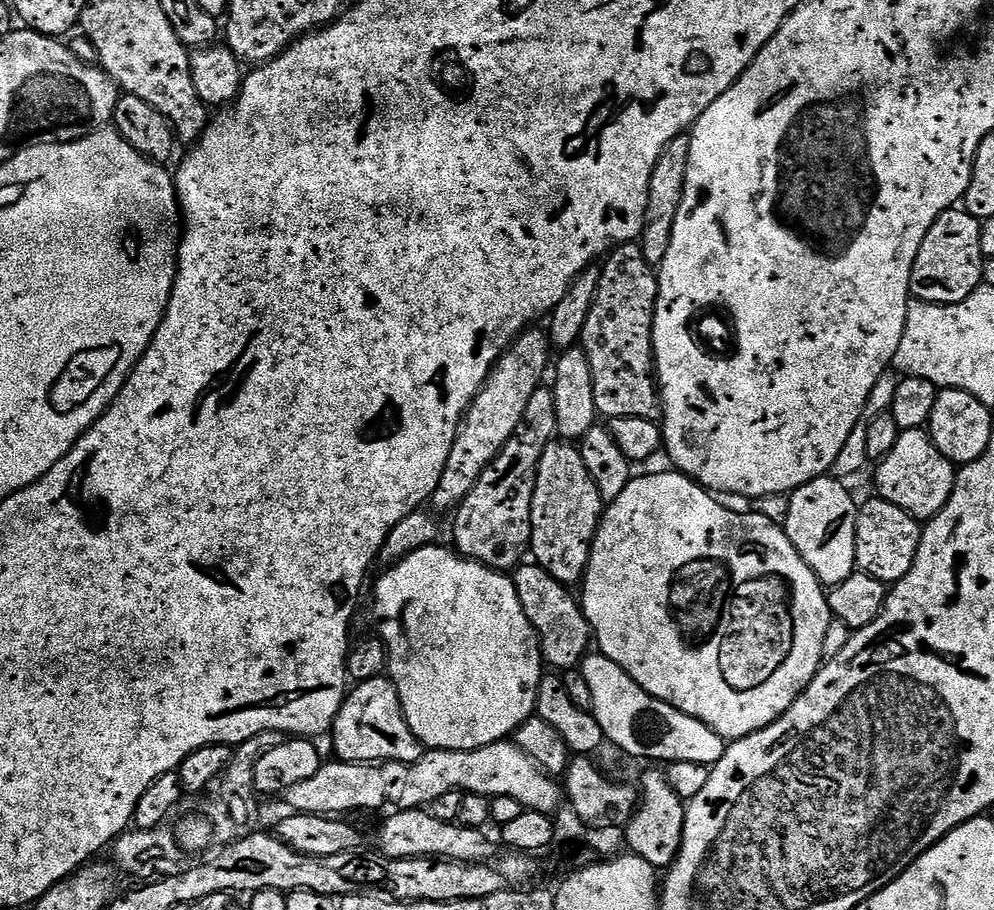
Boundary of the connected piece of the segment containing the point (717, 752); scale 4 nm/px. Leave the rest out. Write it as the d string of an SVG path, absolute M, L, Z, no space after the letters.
M596 650L585 656L578 670L590 686L590 695L594 697L591 714L598 718L607 743L622 746L626 754L637 756L642 762L664 760L665 765L698 762L714 766L724 759L726 742L717 732L698 718L690 718L690 714L682 714L682 710L655 700L618 662L606 658L603 652Z

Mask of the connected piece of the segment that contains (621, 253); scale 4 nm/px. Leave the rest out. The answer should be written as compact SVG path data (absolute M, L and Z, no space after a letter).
M639 243L616 244L613 249L600 268L598 294L580 335L580 344L594 378L596 410L601 417L608 416L612 420L646 418L659 421L662 409L652 355L652 327L660 293L658 272L646 262Z

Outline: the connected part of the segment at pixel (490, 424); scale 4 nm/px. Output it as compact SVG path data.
M529 330L523 332L521 336L517 336L515 342L504 351L504 355L500 357L500 361L496 363L496 367L488 375L488 380L484 383L483 388L481 388L479 394L474 398L471 406L468 407L468 411L465 412L464 423L461 424L460 431L456 434L456 441L452 443L450 458L446 462L446 470L442 470L442 478L438 482L438 490L434 490L430 501L431 507L437 513L448 511L448 513L451 513L460 507L461 502L466 498L466 494L470 494L470 490L474 490L478 478L482 478L486 466L490 466L490 462L494 462L494 458L503 450L506 442L510 442L514 430L518 430L518 422L522 422L522 414L526 414L526 405L530 403L530 397L545 383L544 371L547 368L549 371L550 368L550 360L548 364L550 341L547 331L536 331Z

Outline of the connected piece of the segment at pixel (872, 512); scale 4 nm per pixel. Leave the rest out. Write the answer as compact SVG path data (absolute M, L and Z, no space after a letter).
M879 498L868 500L865 504L863 501L856 514L857 569L886 585L897 584L906 574L910 574L910 566L914 566L921 531L921 521L906 514L906 510L894 506L894 502Z

